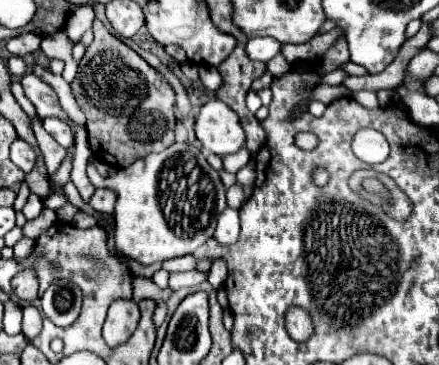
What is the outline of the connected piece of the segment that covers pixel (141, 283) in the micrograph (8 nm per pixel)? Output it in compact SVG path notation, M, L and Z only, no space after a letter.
M134 276L132 285L133 296L130 300L136 300L136 306L138 306L140 298L162 298L162 302L164 302L170 296L170 290L164 290L164 294L162 294L152 279Z

